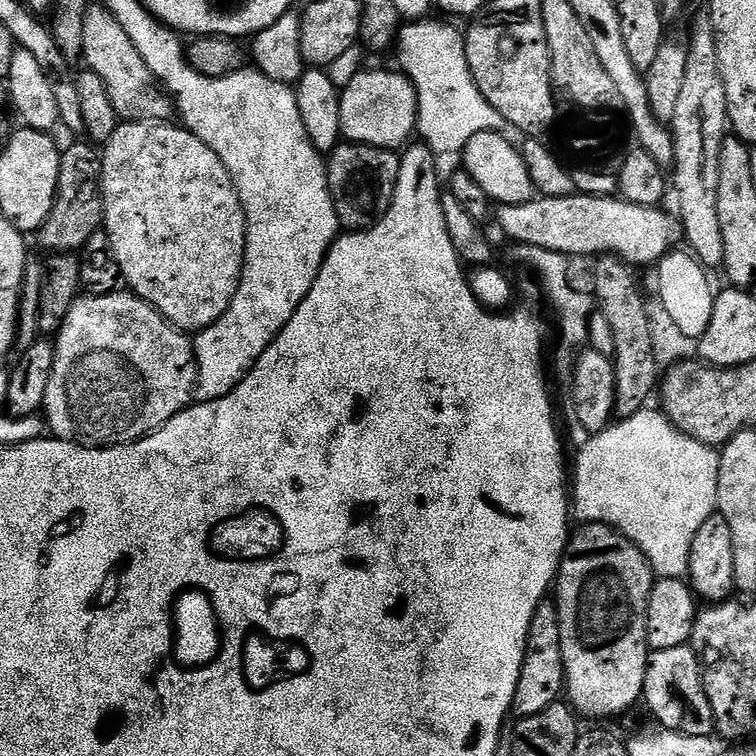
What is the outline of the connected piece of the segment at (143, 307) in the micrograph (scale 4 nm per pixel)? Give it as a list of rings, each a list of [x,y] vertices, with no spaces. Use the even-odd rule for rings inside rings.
[[[117,290],[105,296],[81,295],[74,302],[74,306],[70,306],[70,314],[66,314],[60,331],[54,337],[54,347],[54,374],[50,374],[50,386],[46,386],[42,416],[51,435],[57,440],[69,440],[75,444],[84,444],[88,448],[112,448],[115,444],[130,444],[133,440],[140,440],[143,436],[163,428],[166,422],[170,422],[170,418],[174,418],[183,408],[189,407],[196,395],[196,350],[193,341],[180,329],[175,328],[158,309],[149,306],[141,296],[133,296],[131,291]]]

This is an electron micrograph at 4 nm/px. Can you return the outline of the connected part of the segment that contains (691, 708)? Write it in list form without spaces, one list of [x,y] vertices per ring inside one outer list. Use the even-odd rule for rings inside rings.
[[[688,644],[674,646],[674,650],[652,652],[646,666],[643,703],[648,703],[652,716],[661,729],[681,732],[684,736],[713,735],[716,723],[706,694],[704,675],[700,673],[700,663],[696,652]]]

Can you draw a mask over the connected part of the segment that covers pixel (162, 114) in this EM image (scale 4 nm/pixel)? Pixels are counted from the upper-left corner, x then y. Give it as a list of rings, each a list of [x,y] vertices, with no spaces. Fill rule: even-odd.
[[[102,2],[89,3],[86,23],[82,25],[82,57],[87,71],[98,74],[106,82],[106,94],[114,102],[114,110],[124,122],[168,122],[173,119],[171,96],[158,83],[156,75],[142,62],[142,54],[134,50],[134,42],[118,23],[118,18]]]

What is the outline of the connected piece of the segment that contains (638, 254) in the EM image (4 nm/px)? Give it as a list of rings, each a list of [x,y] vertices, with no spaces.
[[[537,195],[521,204],[501,204],[495,209],[494,220],[500,223],[500,228],[509,236],[509,241],[517,244],[554,250],[569,258],[595,258],[607,254],[617,256],[619,260],[625,260],[633,266],[659,265],[681,239],[682,229],[677,217],[667,216],[663,207],[638,206],[615,195],[580,195],[562,198]]]

